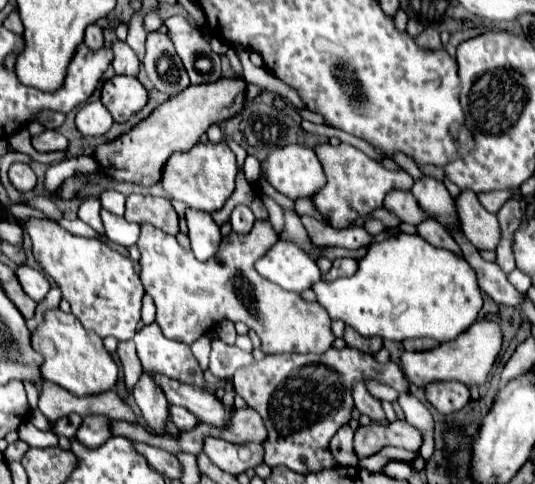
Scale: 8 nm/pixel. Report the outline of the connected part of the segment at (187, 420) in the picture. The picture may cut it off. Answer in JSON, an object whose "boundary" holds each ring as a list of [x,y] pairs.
{"boundary":[[[170,407],[170,415],[180,431],[190,431],[198,421],[196,415],[192,415],[192,411],[188,411],[184,407]]]}

